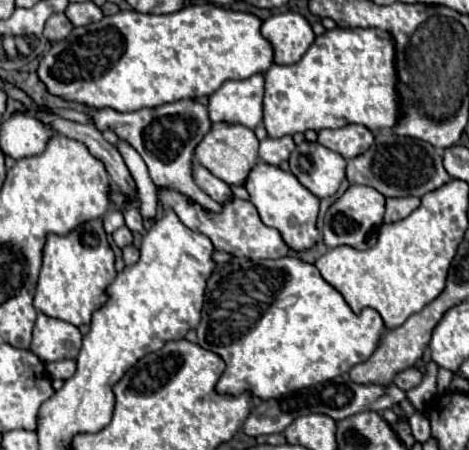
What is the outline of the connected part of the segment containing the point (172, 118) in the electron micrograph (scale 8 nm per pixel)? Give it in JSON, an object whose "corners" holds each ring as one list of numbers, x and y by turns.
{"corners":[[181,99,161,107,139,109,131,113,99,109,93,113,93,119,97,129,115,131,119,139,127,141,143,157,157,189,175,187,175,191,183,191,183,195,195,199,199,205,219,213,219,205,195,185,191,175,195,161,195,147,199,145,199,139,203,139,203,135,211,131,211,121,207,115,207,107,203,103,199,103,197,99]]}

